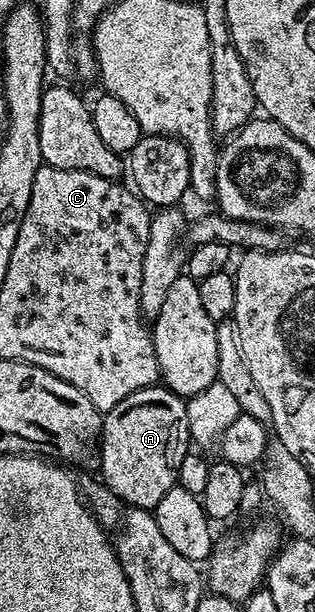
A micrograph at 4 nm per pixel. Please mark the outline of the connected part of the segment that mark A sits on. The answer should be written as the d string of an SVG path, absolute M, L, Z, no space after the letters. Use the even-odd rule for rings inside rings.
M166 386L142 388L129 394L125 402L117 402L117 406L110 408L103 416L101 462L98 471L103 483L109 486L109 490L113 490L113 494L117 494L117 498L123 501L124 505L154 510L157 502L161 502L161 498L165 498L165 494L169 494L169 490L178 485L181 458L189 455L187 444L191 443L187 400Z

